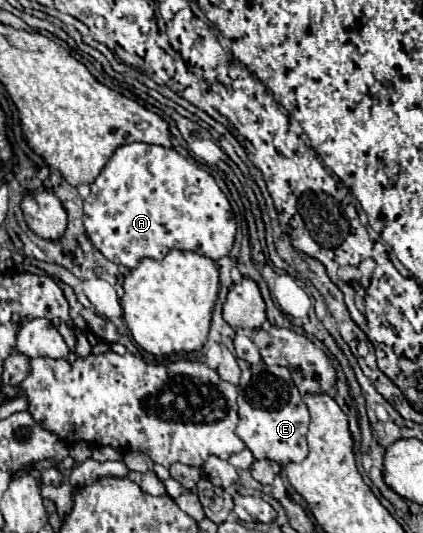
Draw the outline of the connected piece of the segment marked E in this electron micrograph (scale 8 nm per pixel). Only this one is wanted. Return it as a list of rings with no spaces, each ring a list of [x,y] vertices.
[[[260,362],[242,370],[238,386],[238,414],[240,422],[236,434],[258,460],[268,458],[286,466],[290,462],[302,462],[308,456],[306,432],[310,416],[288,368]]]

